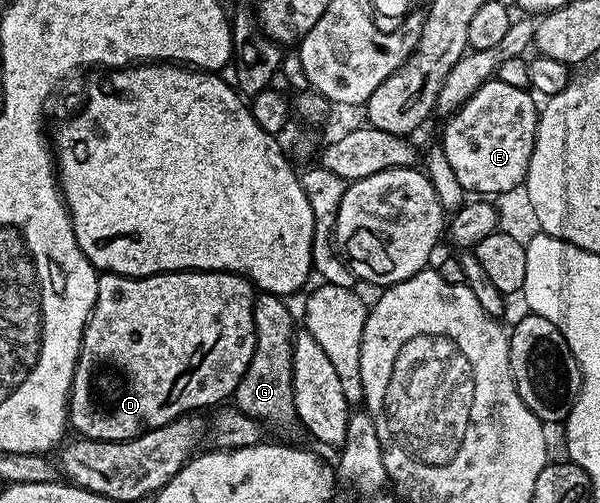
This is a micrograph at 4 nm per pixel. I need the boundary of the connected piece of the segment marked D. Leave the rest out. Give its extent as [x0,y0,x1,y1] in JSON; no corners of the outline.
[68,270,257,442]

